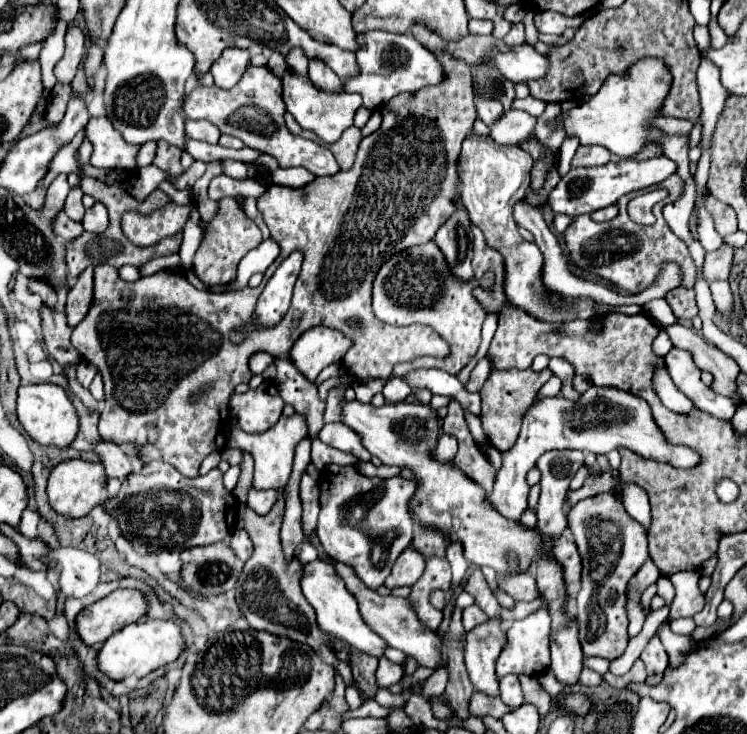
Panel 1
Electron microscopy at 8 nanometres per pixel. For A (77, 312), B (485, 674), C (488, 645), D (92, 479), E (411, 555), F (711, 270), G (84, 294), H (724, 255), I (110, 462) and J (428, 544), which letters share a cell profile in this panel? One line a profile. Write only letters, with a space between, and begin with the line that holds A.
A G
B C
D
E
F H
I
J

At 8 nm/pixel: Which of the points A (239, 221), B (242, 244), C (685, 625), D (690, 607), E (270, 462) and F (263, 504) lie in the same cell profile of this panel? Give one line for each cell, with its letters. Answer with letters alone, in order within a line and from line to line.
A B
C
D
E
F

